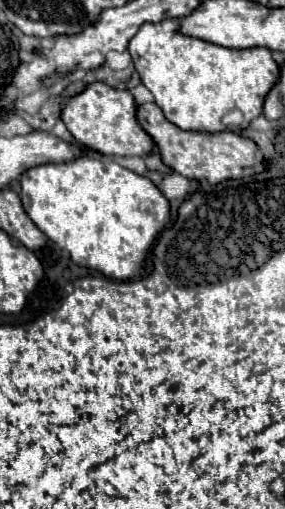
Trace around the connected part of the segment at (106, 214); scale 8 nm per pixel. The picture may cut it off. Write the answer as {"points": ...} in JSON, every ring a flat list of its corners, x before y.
{"points":[[81,157,59,165,37,165,21,175,21,203,29,219,61,249,67,249,73,263,95,269,109,279,127,281,141,273,143,259,157,233,169,219,169,201,147,179,105,157]]}

